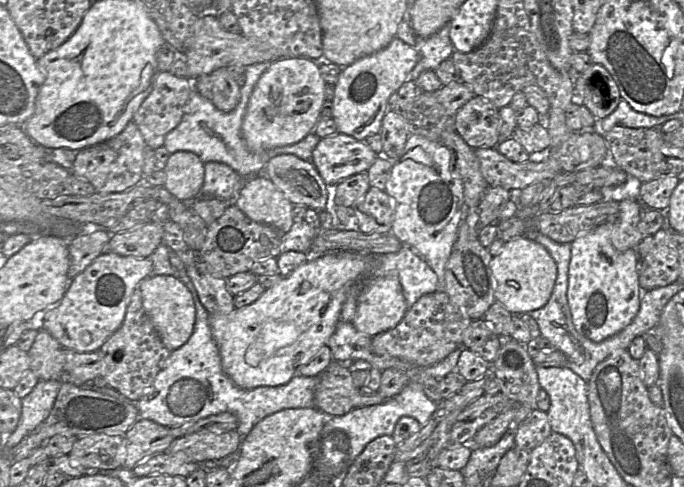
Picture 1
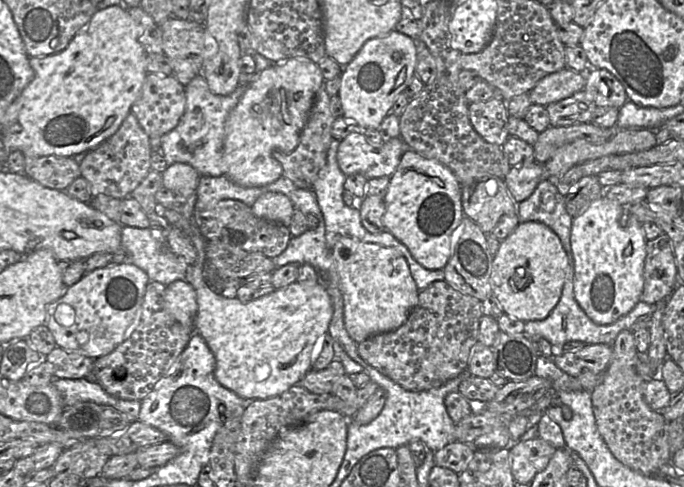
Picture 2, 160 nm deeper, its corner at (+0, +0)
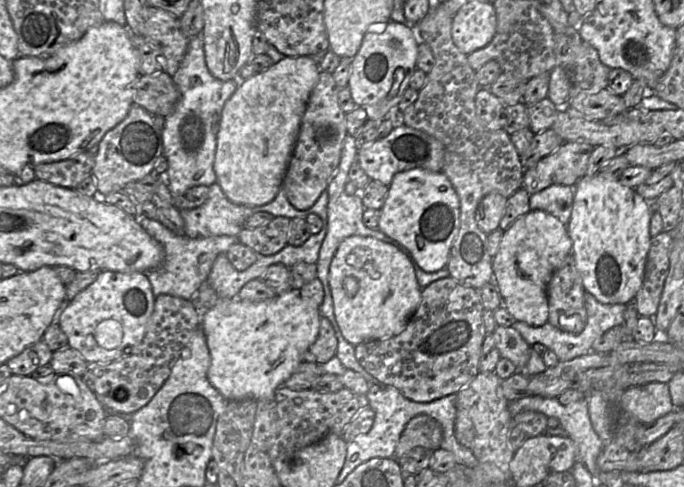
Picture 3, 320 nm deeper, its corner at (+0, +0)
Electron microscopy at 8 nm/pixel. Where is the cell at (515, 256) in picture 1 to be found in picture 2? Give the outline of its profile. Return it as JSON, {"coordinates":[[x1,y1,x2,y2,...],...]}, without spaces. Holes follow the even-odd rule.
{"coordinates":[[536,221,520,223,494,255,492,294,505,314,524,322,543,320,560,300,569,266,569,257,553,230]]}

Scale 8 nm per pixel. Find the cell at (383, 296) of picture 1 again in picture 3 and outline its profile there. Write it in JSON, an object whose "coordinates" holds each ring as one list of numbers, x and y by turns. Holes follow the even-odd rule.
{"coordinates":[[350,236,339,244,330,264,329,285,337,324,343,337,354,347,369,340,387,340,400,334,419,307,423,289,407,255,392,244,362,236]]}

